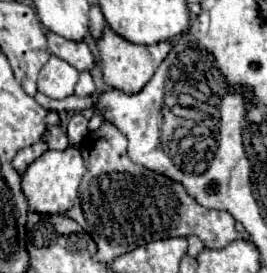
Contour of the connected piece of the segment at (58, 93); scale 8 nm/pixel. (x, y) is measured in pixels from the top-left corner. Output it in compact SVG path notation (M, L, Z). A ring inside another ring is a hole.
M50 57L50 61L42 67L38 77L38 91L48 95L50 99L66 99L74 95L74 87L78 83L78 71L58 57Z

